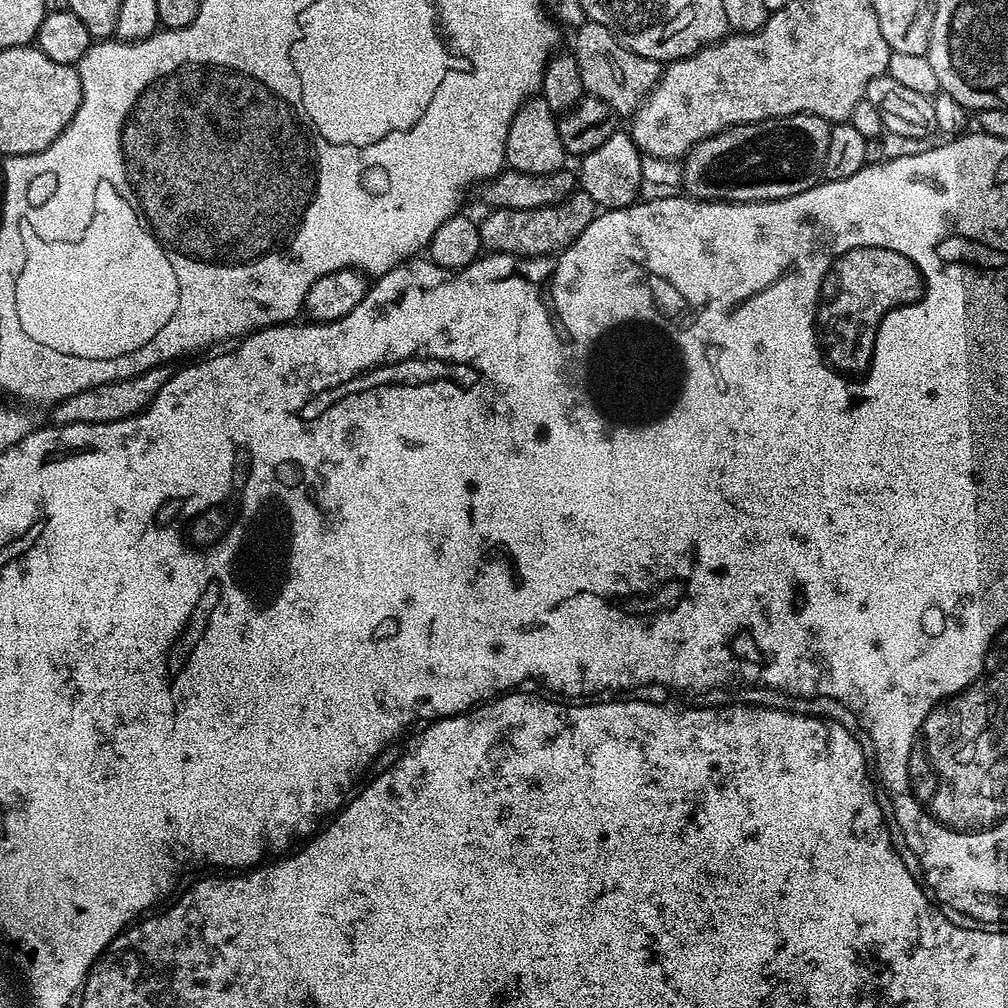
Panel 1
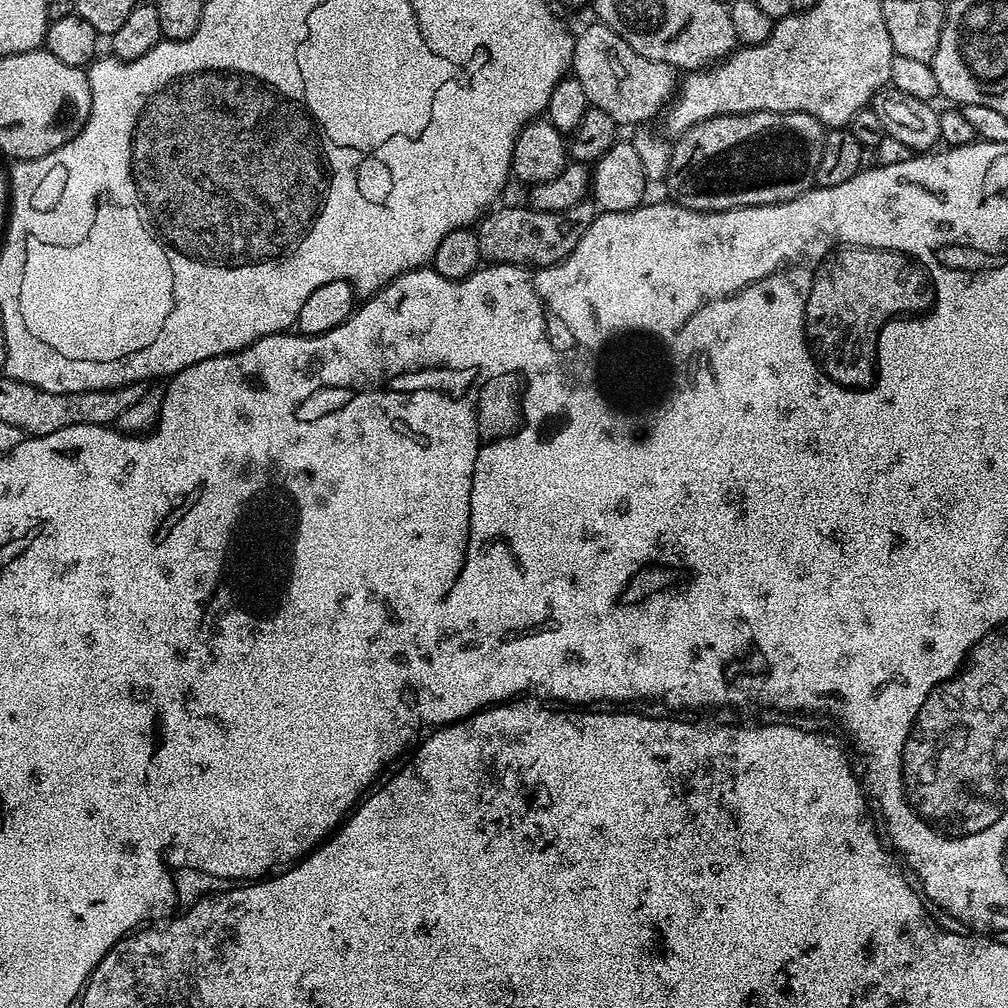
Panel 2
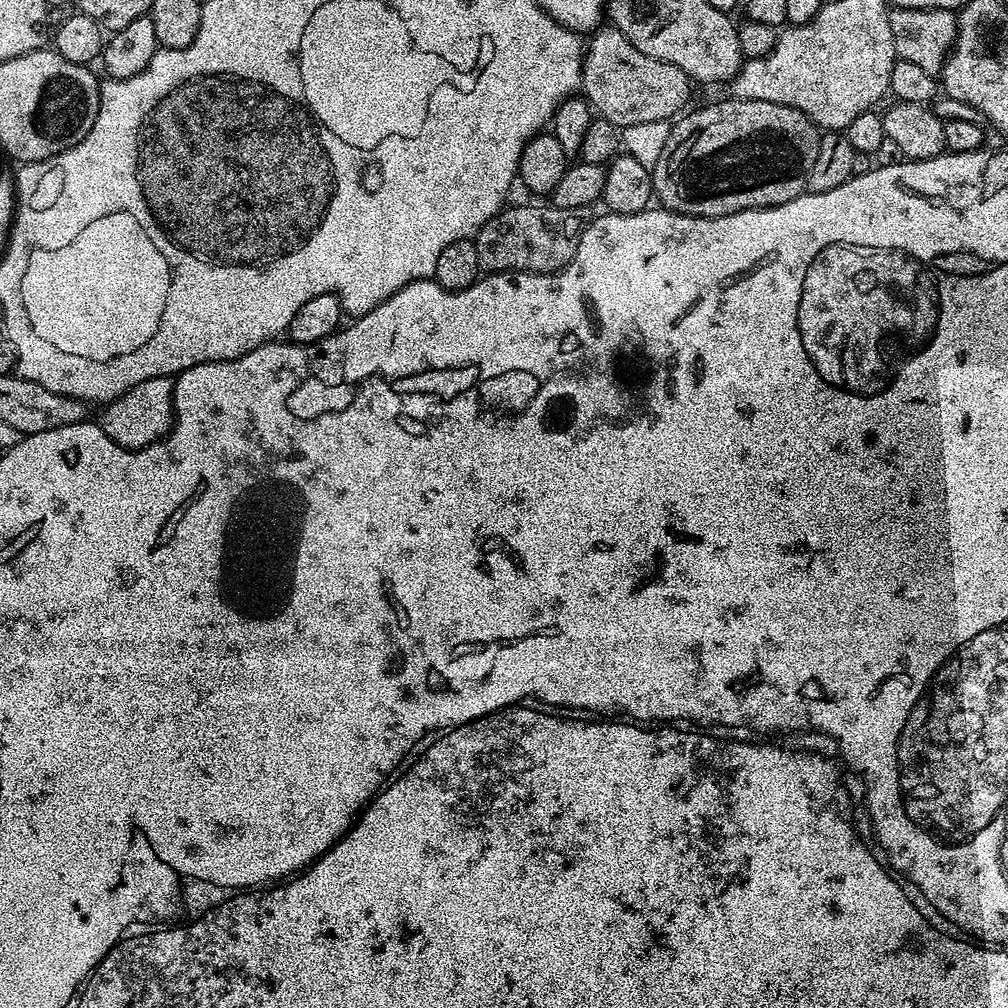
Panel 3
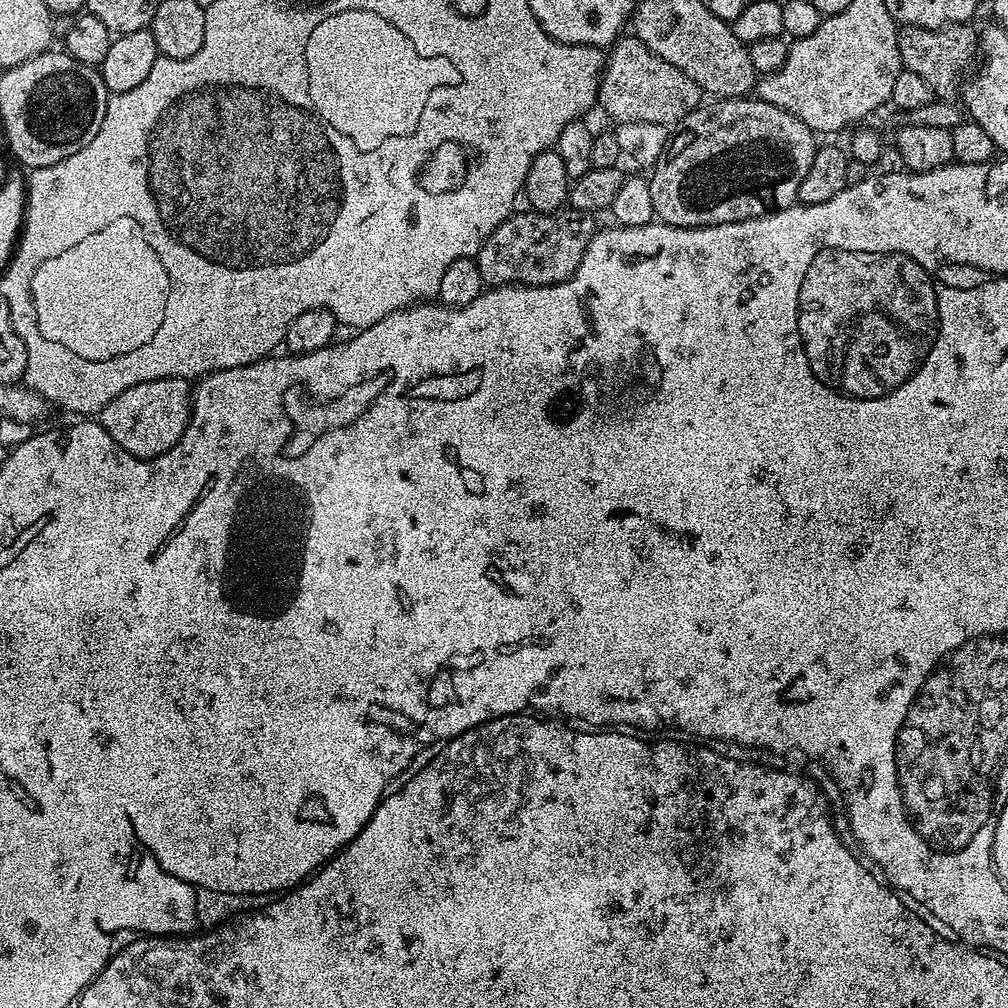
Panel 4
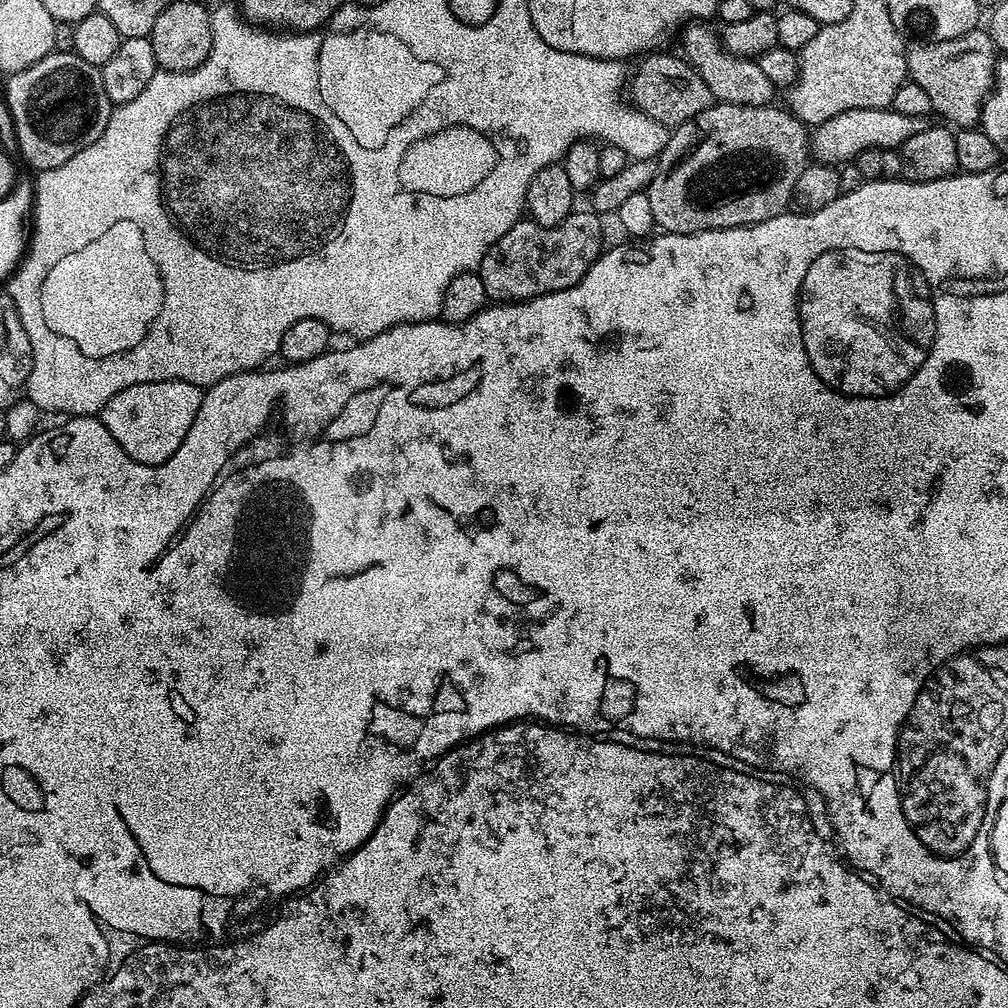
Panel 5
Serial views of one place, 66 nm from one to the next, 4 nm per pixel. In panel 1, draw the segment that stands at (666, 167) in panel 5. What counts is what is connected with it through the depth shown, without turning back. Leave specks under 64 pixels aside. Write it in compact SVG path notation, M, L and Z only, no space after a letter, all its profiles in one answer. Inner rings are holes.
M800 112L797 116L779 116L753 124L739 124L700 140L683 157L684 173L680 179L683 191L694 200L727 200L753 204L756 200L785 200L802 190L810 190L821 179L826 149L830 146L832 124L827 120Z

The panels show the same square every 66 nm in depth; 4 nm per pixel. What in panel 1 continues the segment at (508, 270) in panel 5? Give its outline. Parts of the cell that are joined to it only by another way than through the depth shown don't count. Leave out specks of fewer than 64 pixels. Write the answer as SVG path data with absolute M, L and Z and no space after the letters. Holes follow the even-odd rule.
M583 190L571 192L561 204L542 206L534 210L510 210L494 208L487 213L485 220L479 221L480 246L492 254L501 256L555 256L569 248L590 226L590 222L598 214L598 205L590 194Z

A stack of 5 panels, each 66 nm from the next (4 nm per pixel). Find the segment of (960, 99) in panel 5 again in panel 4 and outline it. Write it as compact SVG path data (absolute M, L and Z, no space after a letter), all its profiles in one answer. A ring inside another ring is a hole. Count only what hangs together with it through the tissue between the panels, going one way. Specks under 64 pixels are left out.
M971 23L947 24L944 28L909 28L899 33L900 63L905 69L918 74L930 86L933 97L949 100L962 88L960 75L973 67L978 56L978 32Z

